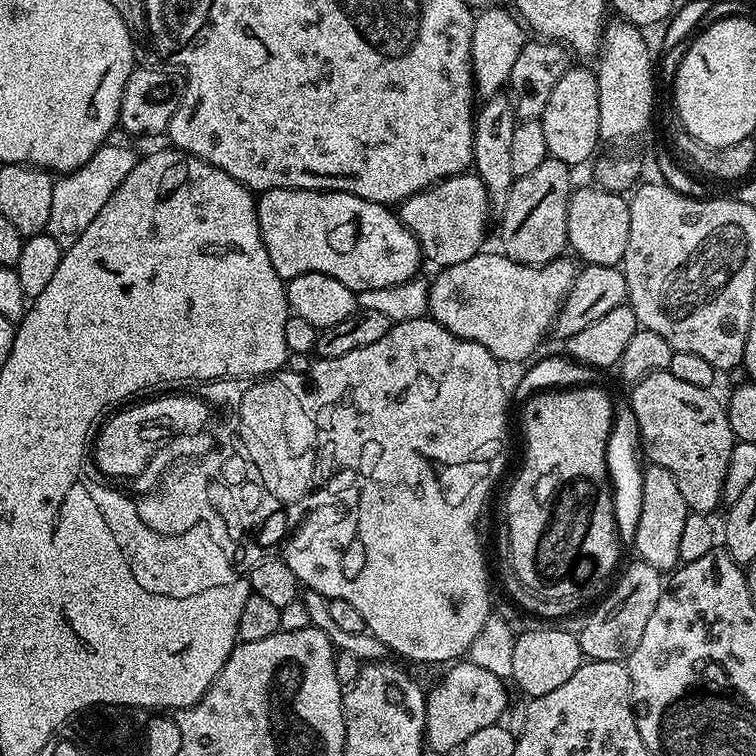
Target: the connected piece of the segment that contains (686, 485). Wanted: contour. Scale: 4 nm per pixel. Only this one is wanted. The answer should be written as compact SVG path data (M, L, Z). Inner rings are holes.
M666 370L642 378L631 392L630 403L634 414L637 415L643 455L648 455L647 459L651 463L662 466L670 470L670 474L674 474L674 482L678 482L678 490L682 493L689 512L712 514L716 507L721 507L724 499L724 483L734 443L725 405L721 401L719 404L711 396L713 393L709 389L690 386L690 382L681 382Z

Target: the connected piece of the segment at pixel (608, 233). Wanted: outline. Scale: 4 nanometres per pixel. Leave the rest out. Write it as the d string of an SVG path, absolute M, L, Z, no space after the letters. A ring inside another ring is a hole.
M599 186L591 187L577 187L568 199L568 217L566 218L568 248L584 264L614 268L623 261L626 254L626 241L630 238L628 200L621 193L608 192Z

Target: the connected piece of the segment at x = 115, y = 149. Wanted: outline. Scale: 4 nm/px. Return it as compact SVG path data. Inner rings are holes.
M112 142L98 149L90 160L75 171L61 175L54 182L53 205L50 206L49 221L45 233L54 238L60 248L69 248L82 236L90 222L98 216L111 194L125 180L136 165L137 153L124 146L114 146Z

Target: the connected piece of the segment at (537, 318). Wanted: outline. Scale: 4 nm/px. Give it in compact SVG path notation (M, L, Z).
M481 250L475 256L466 258L466 262L440 268L437 276L431 277L427 315L446 330L450 330L450 334L466 338L470 342L478 342L478 346L486 346L494 359L505 365L516 364L519 360L531 361L537 355L536 347L543 342L544 335L553 331L556 315L576 281L577 261L571 255L562 254L549 264L520 264L499 251L488 251Z

